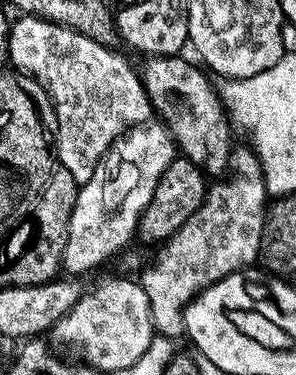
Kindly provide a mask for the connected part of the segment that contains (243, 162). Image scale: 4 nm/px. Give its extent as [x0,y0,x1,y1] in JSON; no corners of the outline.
[139,144,270,339]

